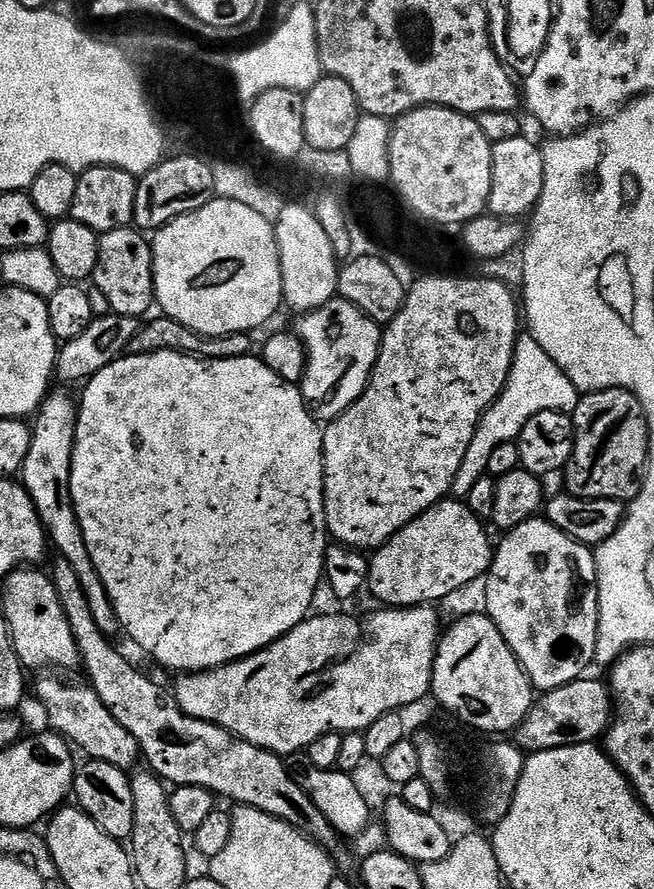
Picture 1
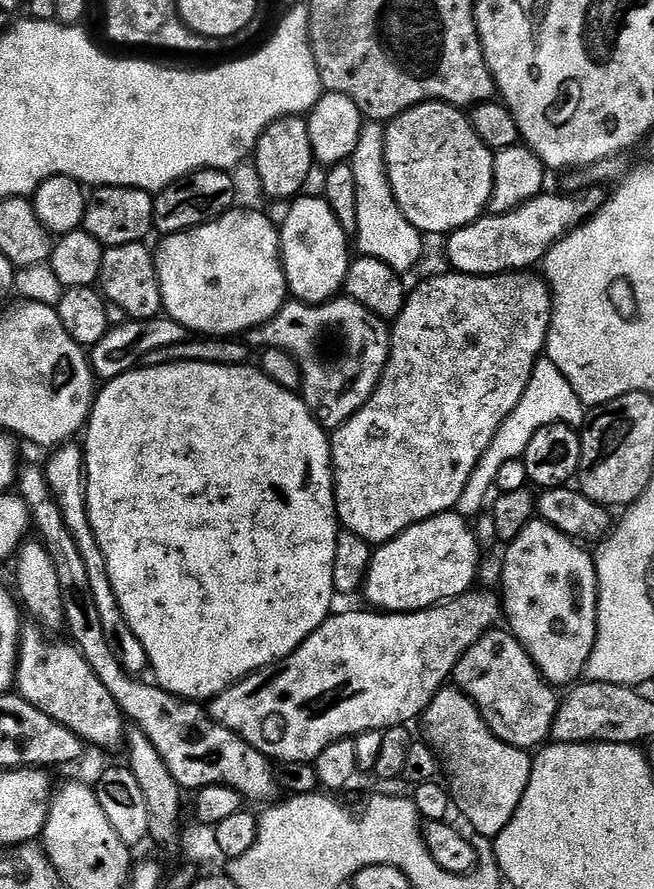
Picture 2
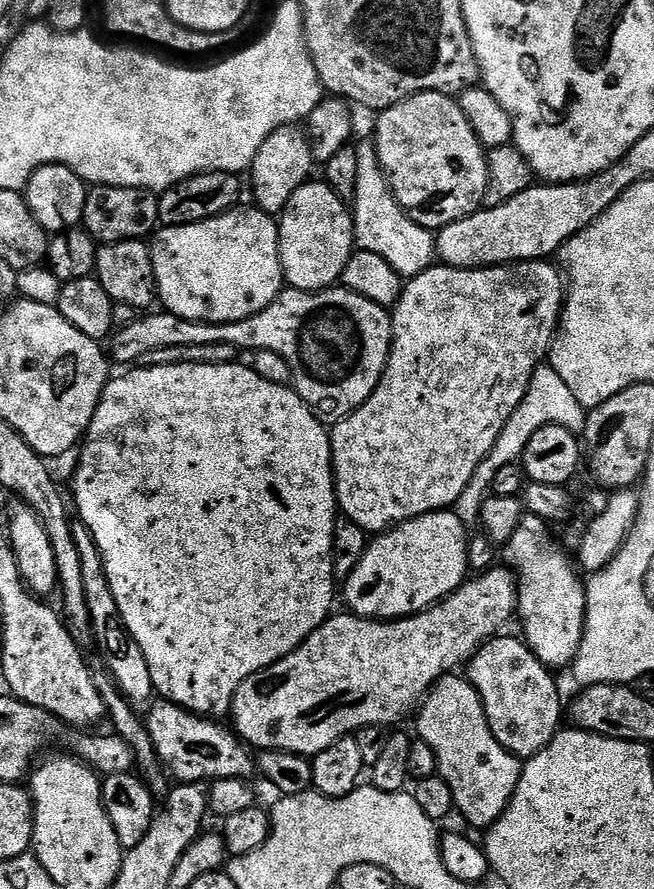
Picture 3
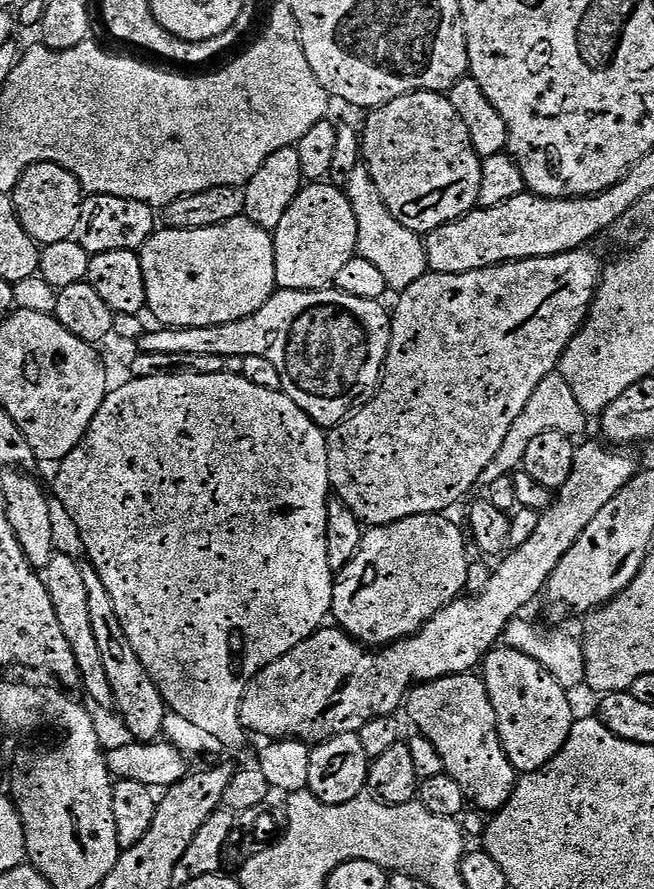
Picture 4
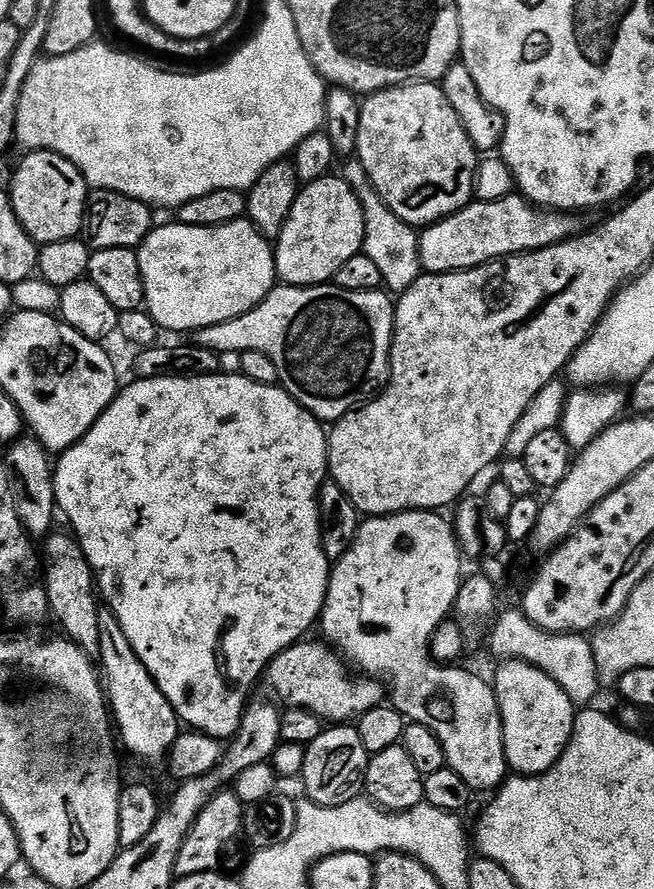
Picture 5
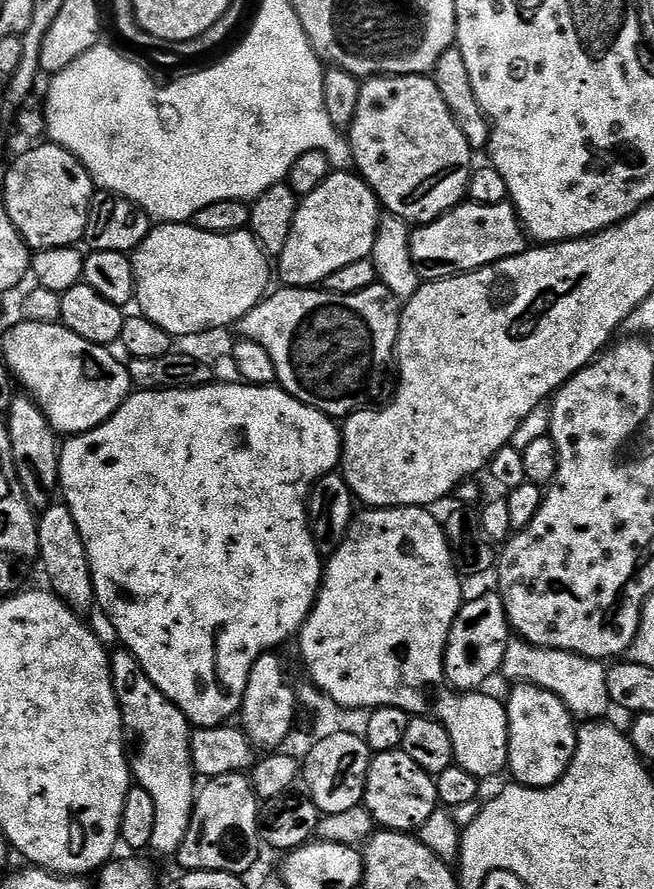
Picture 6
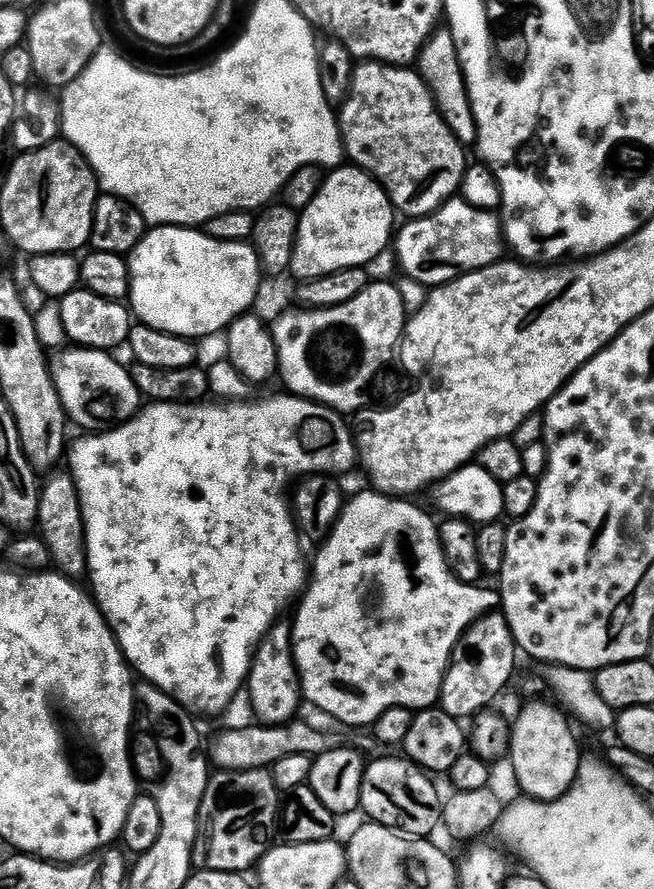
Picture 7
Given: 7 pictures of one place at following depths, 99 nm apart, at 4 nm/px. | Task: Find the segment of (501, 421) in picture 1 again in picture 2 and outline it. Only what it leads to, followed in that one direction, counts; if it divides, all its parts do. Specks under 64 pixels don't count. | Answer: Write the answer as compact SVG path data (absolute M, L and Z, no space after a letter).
M547 358L537 360L532 367L532 377L518 406L514 406L514 410L504 419L502 426L496 431L496 437L492 439L490 446L482 454L478 466L470 474L466 482L466 490L456 503L455 511L465 518L475 518L480 515L485 511L484 499L487 498L488 491L493 491L500 467L510 459L523 457L530 440L540 427L558 422L579 429L584 423L585 415L585 405L581 404L578 394L574 394L570 382L560 373L558 366L554 366L554 362L550 362Z

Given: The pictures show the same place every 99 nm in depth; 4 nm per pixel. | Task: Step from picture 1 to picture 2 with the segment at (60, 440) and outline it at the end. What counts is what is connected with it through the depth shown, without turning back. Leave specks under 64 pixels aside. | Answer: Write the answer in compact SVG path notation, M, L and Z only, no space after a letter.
M65 442L51 453L48 465L43 465L42 471L52 497L56 499L58 510L66 522L66 530L70 530L70 538L74 538L78 546L78 554L82 554L82 562L86 562L86 575L90 577L90 594L94 594L94 606L98 606L98 618L102 618L102 630L106 634L106 642L110 650L114 650L114 658L130 674L140 674L140 671L149 667L148 655L142 642L130 630L126 618L119 608L118 599L111 589L110 576L106 570L106 559L99 549L98 540L91 529L90 518L87 512L87 494L85 492L84 454L81 445L76 442Z

